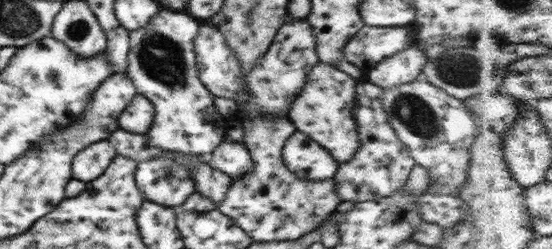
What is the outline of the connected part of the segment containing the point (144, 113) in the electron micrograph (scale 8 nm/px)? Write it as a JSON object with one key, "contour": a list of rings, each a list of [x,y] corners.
{"contour":[[[136,94],[120,113],[119,128],[134,134],[145,134],[154,115],[153,104],[145,96]]]}

